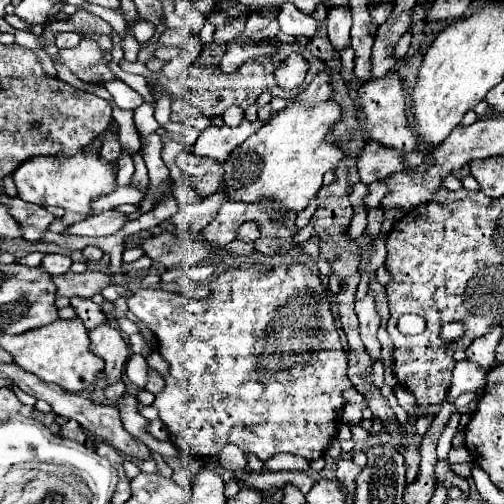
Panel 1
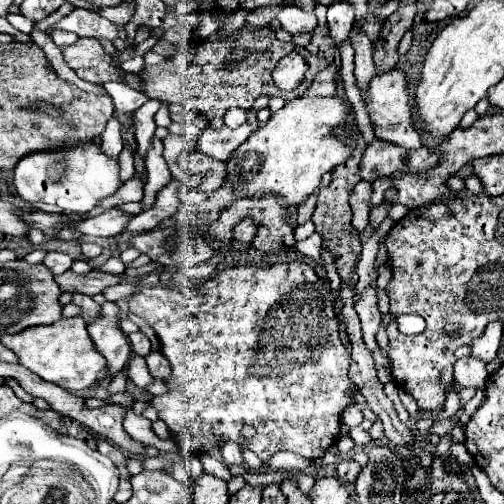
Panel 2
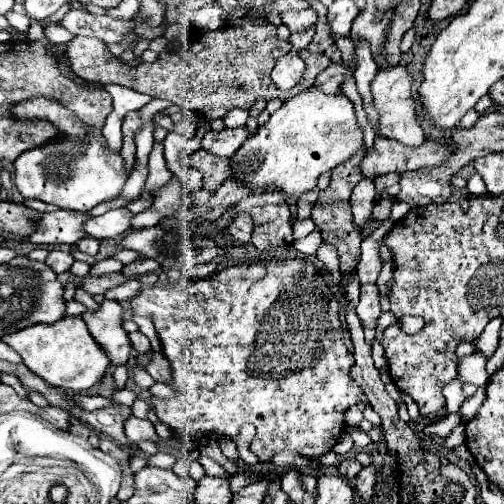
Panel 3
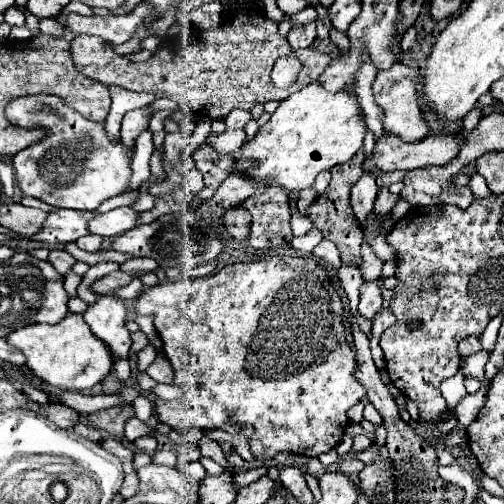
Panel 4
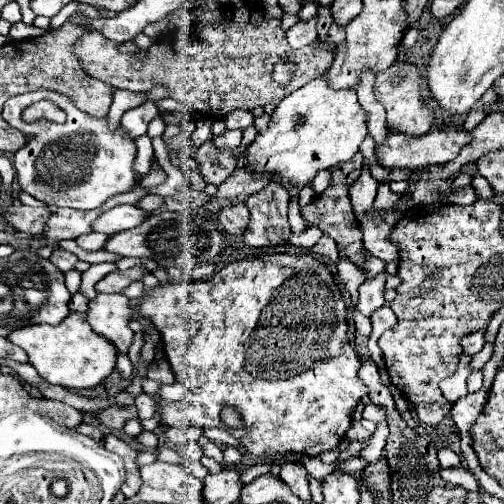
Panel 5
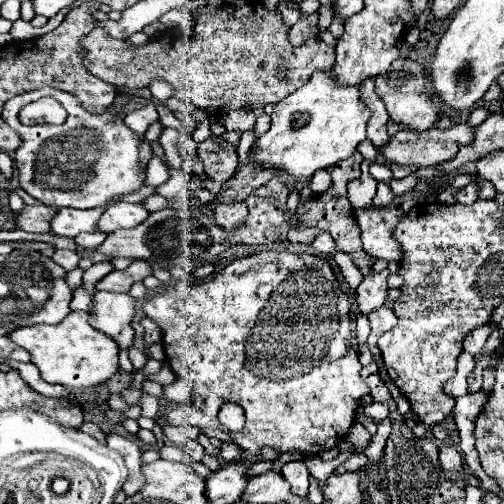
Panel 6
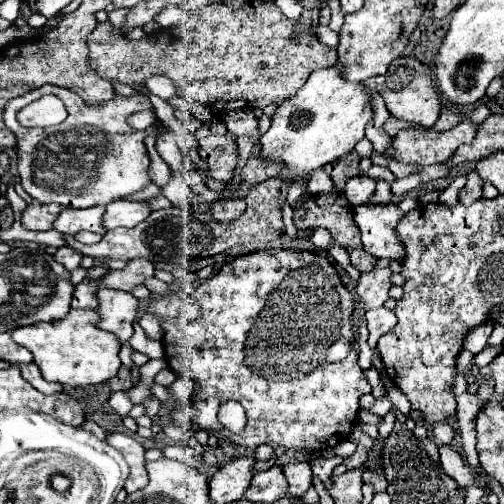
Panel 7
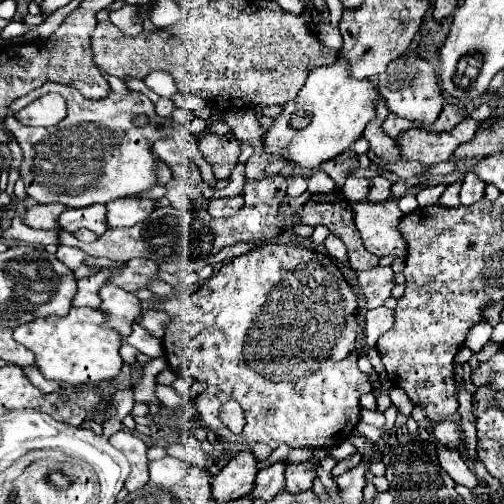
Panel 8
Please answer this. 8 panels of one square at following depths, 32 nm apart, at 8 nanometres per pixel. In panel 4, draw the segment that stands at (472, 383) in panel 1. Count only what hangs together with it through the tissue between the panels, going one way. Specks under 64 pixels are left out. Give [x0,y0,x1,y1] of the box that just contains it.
[464,350,490,380]

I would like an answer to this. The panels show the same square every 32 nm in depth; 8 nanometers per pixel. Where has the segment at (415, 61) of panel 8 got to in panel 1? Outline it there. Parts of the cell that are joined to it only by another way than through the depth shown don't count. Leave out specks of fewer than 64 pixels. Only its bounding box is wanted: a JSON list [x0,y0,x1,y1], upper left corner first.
[358,72,420,150]

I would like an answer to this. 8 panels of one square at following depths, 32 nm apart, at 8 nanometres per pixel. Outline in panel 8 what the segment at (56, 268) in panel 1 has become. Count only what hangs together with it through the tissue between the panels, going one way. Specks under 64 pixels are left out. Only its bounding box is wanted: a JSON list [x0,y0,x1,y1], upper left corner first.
[56,246,86,270]

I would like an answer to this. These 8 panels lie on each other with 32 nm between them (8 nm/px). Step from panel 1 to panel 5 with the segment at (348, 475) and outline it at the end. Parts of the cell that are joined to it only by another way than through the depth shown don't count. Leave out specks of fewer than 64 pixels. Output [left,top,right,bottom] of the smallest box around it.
[338,456,368,474]

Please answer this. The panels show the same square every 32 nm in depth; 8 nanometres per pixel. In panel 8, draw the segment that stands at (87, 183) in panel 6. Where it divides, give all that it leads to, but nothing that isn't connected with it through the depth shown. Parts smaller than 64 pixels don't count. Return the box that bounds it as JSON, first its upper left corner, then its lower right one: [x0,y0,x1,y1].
[6,82,176,208]

